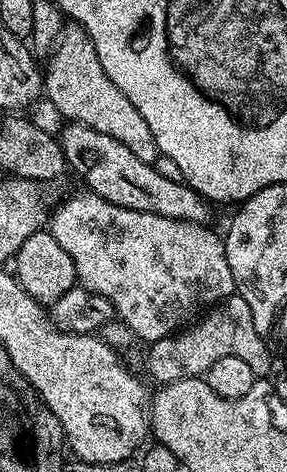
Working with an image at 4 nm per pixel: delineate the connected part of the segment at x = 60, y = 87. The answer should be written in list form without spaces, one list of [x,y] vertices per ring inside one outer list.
[[[68,22],[46,63],[42,72],[42,94],[46,102],[59,110],[64,120],[89,125],[89,129],[97,129],[97,133],[109,133],[109,137],[117,137],[121,145],[126,145],[146,163],[155,163],[160,158],[157,141],[153,141],[153,133],[149,133],[145,117],[141,117],[141,113],[133,109],[129,97],[125,97],[125,93],[121,93],[121,89],[109,81],[109,73],[101,69],[101,57],[97,57],[97,49],[93,49],[93,41],[83,27]]]

